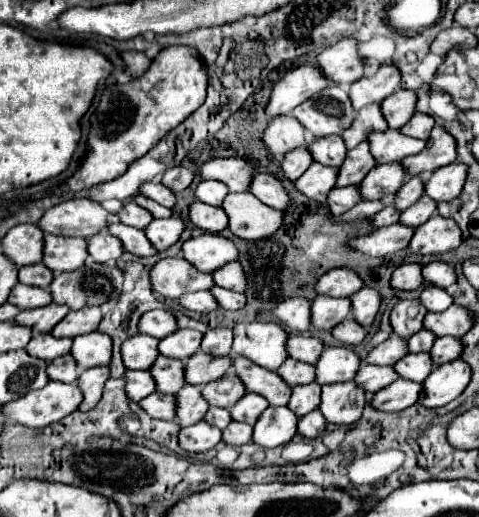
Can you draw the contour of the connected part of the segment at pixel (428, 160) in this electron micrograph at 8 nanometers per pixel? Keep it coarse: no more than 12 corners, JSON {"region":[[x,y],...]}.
{"region":[[436,125],[418,155],[402,161],[408,175],[428,175],[456,161],[454,137]]}

